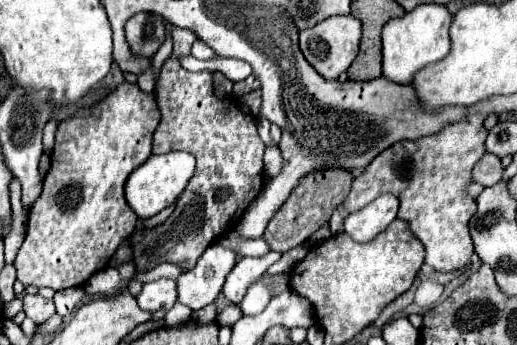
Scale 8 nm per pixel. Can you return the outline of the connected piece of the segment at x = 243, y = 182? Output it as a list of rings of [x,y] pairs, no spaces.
[[[171,26],[173,54],[165,60],[157,82],[157,104],[161,122],[153,138],[153,154],[185,150],[197,158],[195,174],[177,200],[173,214],[153,230],[133,234],[133,262],[139,272],[151,270],[161,262],[177,264],[189,272],[199,256],[219,238],[229,234],[249,202],[263,188],[263,152],[265,144],[257,134],[257,120],[239,108],[237,98],[219,96],[213,88],[213,72],[189,72],[179,62],[191,54],[191,46],[199,40],[187,28]]]

